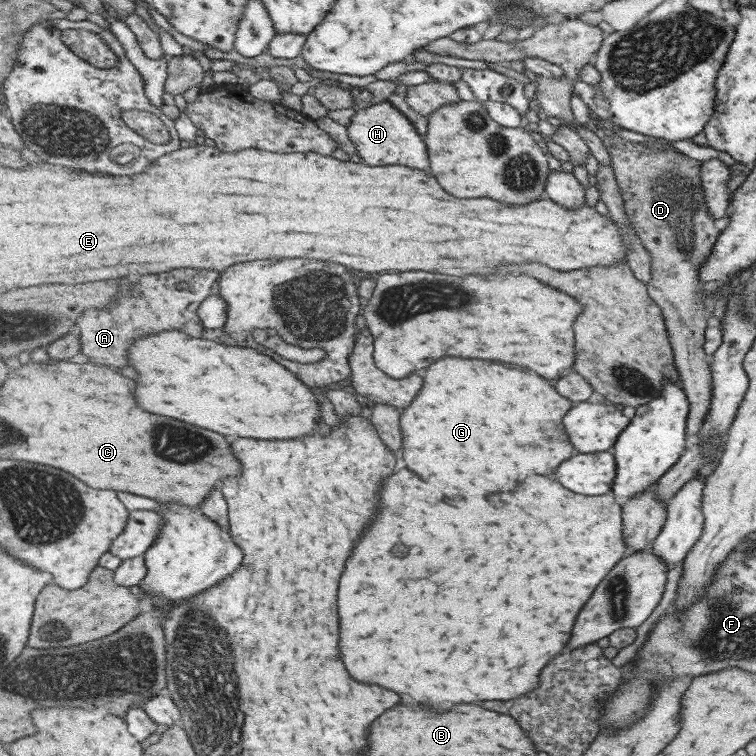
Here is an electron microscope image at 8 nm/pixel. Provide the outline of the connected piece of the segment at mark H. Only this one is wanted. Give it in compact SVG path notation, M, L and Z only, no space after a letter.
M374 101L374 105L369 108L359 109L353 116L353 122L347 126L348 137L355 144L357 153L360 155L362 162L369 166L391 166L403 165L419 170L427 170L430 166L430 151L423 134L420 133L414 122L389 101Z

